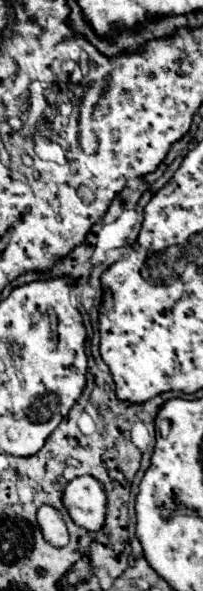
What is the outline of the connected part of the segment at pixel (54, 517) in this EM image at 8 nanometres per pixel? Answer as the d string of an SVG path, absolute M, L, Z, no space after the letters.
M42 505L38 509L38 523L42 527L44 539L54 547L68 545L68 529L62 515L52 505Z

